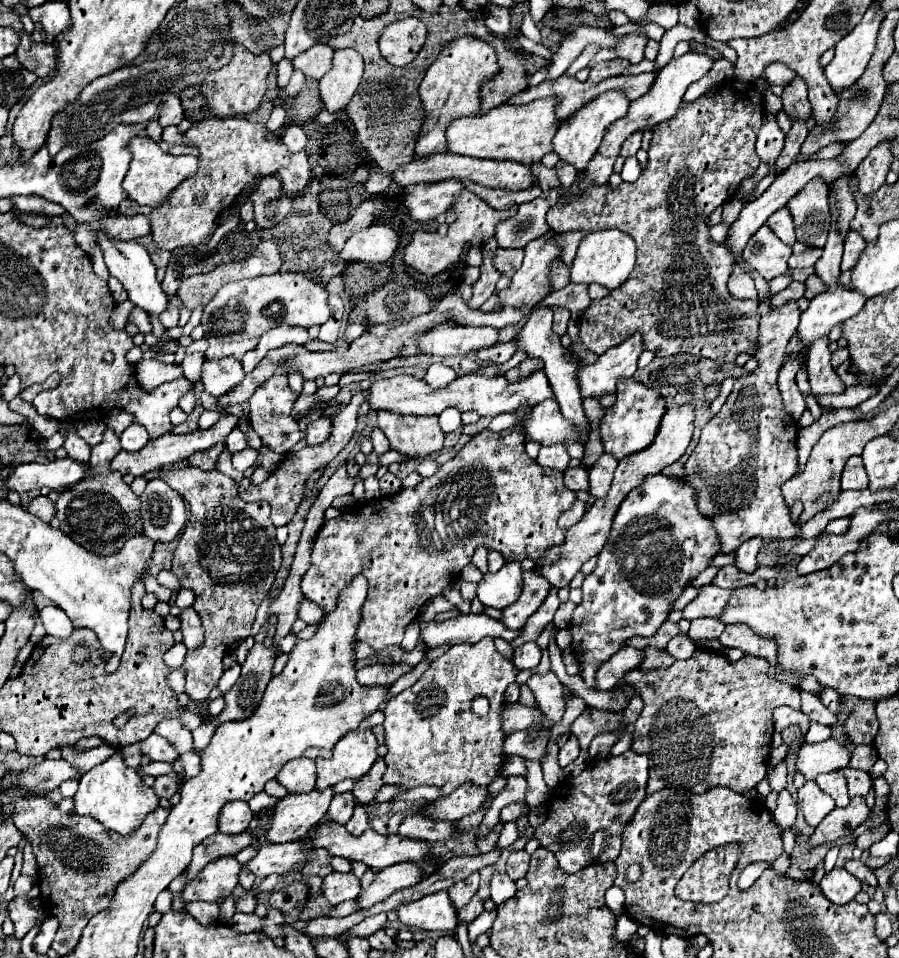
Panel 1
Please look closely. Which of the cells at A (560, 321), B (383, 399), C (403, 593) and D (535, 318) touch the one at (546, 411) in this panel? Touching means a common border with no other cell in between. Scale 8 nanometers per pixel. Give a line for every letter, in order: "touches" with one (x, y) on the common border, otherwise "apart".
A: apart
B: touches (542, 401)
C: touches (522, 435)
D: touches (566, 419)

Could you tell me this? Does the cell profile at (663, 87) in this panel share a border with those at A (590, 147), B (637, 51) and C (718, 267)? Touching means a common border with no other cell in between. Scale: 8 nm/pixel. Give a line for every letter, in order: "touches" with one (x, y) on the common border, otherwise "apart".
A: touches (604, 132)
B: apart
C: touches (590, 184)

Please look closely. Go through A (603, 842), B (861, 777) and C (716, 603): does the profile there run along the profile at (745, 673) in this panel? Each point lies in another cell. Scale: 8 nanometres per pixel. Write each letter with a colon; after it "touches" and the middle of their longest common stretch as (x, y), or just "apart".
A: touches (648, 765)
B: apart
C: apart

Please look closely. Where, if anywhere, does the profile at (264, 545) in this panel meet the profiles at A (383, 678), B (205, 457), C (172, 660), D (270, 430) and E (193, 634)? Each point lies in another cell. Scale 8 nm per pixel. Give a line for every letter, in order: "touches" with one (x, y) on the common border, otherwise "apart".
A: apart
B: touches (202, 469)
C: touches (183, 659)
D: apart
E: touches (201, 626)

